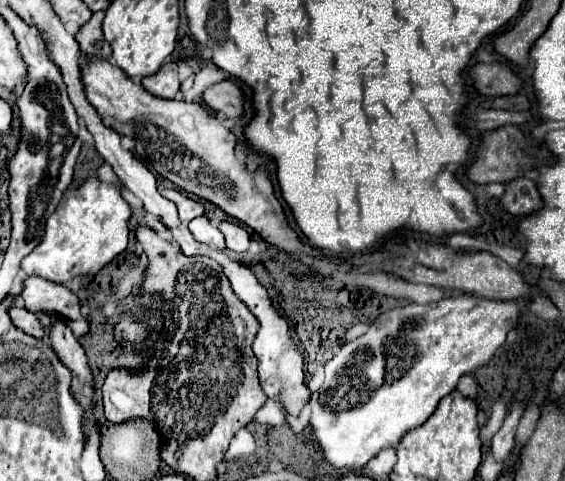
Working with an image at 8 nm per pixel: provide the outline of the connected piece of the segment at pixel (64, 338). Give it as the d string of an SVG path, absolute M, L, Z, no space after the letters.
M59 317L53 321L51 331L49 331L49 339L53 343L55 353L59 355L59 359L63 361L63 365L67 369L71 369L73 377L77 377L83 383L83 393L85 397L93 397L93 383L91 383L91 369L87 365L87 357L83 347L79 345L77 337L73 337L71 329L67 327L65 321L61 321Z

